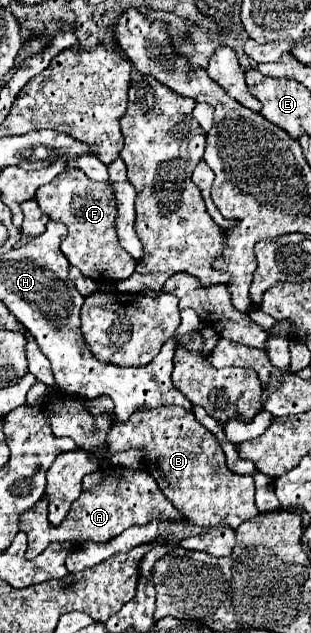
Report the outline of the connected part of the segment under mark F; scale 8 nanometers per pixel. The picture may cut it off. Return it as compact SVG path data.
M67 169L59 173L51 183L39 187L35 195L41 211L49 215L53 221L61 221L67 225L69 235L61 243L61 251L67 257L67 261L79 271L83 271L85 277L95 281L123 281L133 275L135 261L127 251L119 245L117 231L115 231L115 193L111 191L109 183L91 181L83 171L77 169L77 179L73 177L73 171Z

